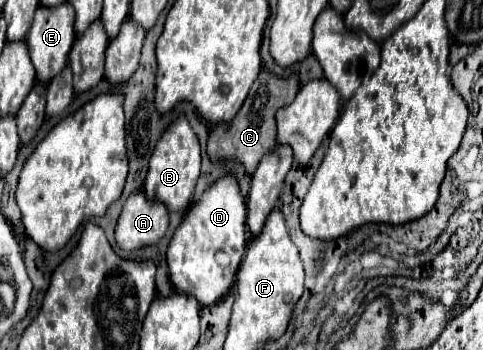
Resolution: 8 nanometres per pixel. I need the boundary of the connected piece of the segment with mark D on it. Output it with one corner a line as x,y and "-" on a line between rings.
232,173
216,179
200,197
192,203
182,223
176,227
168,245
166,261
168,275
180,293
190,293
200,305
214,305
230,291
238,265
244,257
248,243
246,229
246,199

